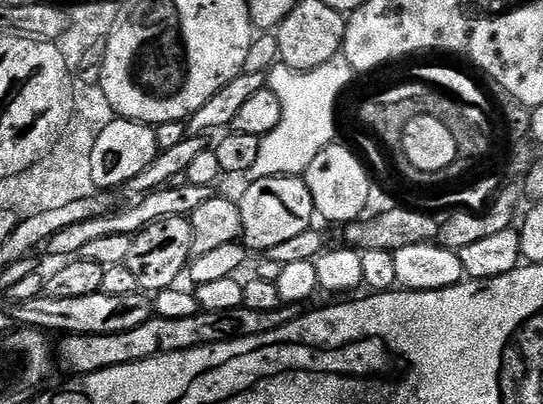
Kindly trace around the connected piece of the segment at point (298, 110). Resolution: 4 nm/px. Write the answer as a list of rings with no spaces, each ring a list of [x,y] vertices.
[[[341,55],[312,71],[296,71],[281,63],[275,65],[268,74],[268,87],[274,92],[276,99],[280,99],[280,123],[276,123],[270,134],[262,138],[256,163],[248,174],[249,180],[305,174],[312,159],[316,159],[316,155],[320,155],[324,147],[335,144],[334,108],[338,105],[338,96],[349,87],[350,80],[355,80],[355,77],[354,69]]]

